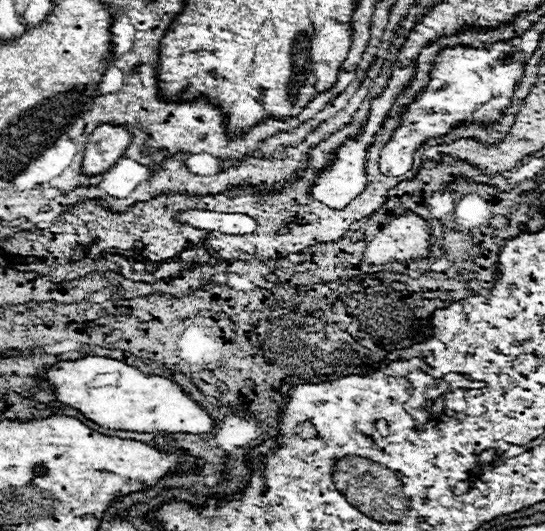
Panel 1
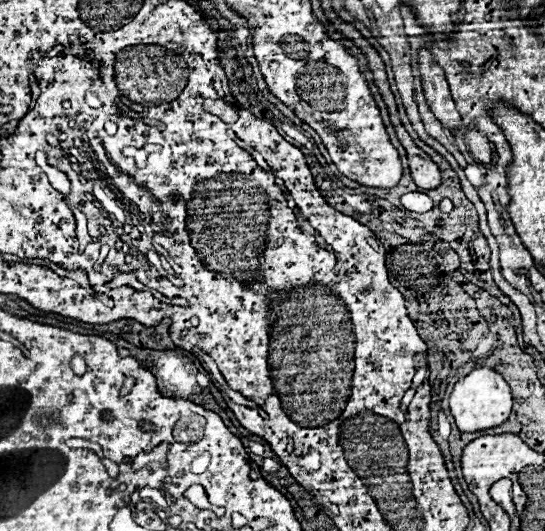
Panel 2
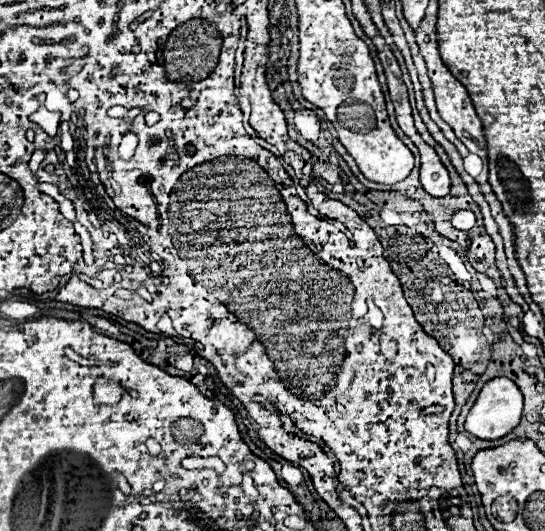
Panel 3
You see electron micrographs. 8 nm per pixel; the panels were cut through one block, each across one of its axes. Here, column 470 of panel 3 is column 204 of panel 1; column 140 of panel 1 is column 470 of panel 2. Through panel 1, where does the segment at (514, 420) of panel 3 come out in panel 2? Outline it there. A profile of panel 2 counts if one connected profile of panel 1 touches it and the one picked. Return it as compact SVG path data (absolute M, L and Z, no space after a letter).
M476 368L460 378L450 396L450 410L460 432L478 432L504 424L512 410L512 394L506 380L492 368Z

